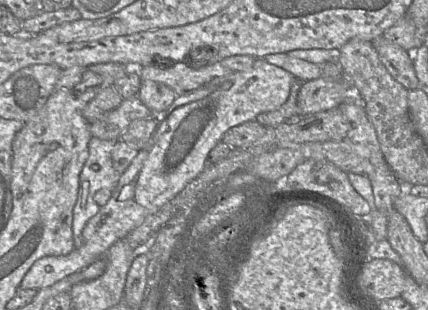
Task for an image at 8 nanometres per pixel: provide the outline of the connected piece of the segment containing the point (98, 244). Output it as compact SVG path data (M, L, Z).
M256 58L253 66L246 71L234 72L216 85L176 96L164 112L153 114L157 121L156 130L146 147L138 151L121 174L109 201L84 226L81 246L65 256L38 259L19 287L40 290L52 286L103 258L116 241L125 238L149 214L158 211L203 171L209 152L228 129L253 121L260 113L280 108L289 97L294 79L288 71L268 63L264 58Z

